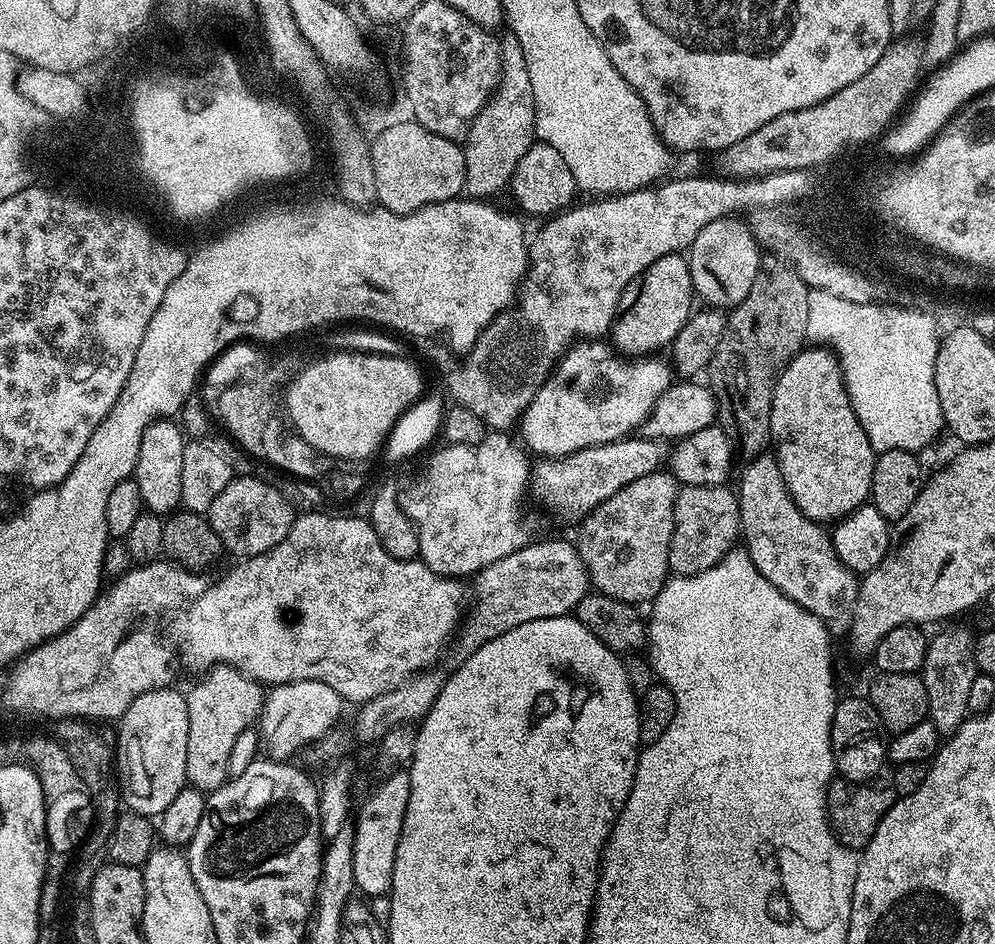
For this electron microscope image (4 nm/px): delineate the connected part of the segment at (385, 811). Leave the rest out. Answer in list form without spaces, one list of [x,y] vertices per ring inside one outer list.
[[[403,771],[393,772],[385,784],[376,788],[376,793],[360,808],[360,817],[354,820],[356,837],[354,838],[354,882],[365,897],[387,896],[392,890],[394,878],[394,858],[398,854],[398,838],[402,834],[402,822],[406,818],[406,802],[410,802],[410,778]]]

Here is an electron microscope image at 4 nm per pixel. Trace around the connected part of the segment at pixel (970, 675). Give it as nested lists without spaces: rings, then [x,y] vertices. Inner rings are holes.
[[[948,628],[929,639],[922,679],[928,695],[928,719],[940,731],[941,737],[953,736],[969,719],[970,685],[977,675],[973,633],[964,628]]]

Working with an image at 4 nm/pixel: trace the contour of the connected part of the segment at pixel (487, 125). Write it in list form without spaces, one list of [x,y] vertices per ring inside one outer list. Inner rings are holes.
[[[508,30],[500,40],[500,81],[492,92],[492,97],[484,103],[483,110],[468,125],[468,135],[462,141],[464,161],[466,162],[466,178],[464,192],[472,198],[492,198],[495,192],[509,187],[512,175],[526,150],[536,140],[536,103],[534,102],[534,86],[530,86],[530,70],[526,66],[526,54],[522,54],[522,42],[518,42],[516,33]]]

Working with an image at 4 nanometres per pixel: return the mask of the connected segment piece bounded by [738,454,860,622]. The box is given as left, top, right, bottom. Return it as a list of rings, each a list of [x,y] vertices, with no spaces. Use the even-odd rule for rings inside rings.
[[[761,454],[747,461],[744,473],[740,476],[740,488],[738,487],[738,499],[740,502],[740,526],[742,540],[746,550],[752,555],[752,560],[758,566],[758,570],[774,586],[778,586],[787,596],[798,602],[800,606],[813,612],[814,615],[832,622],[835,616],[840,616],[851,609],[860,589],[860,580],[857,573],[845,564],[844,559],[836,552],[832,544],[832,537],[815,520],[806,518],[802,510],[793,502],[788,493],[786,482],[782,478],[782,470],[775,455]]]

